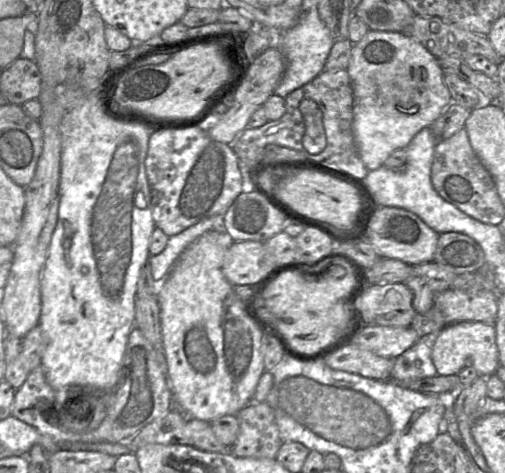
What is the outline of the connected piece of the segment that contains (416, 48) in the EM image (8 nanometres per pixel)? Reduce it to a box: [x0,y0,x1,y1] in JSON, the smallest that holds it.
[346,29,452,171]

